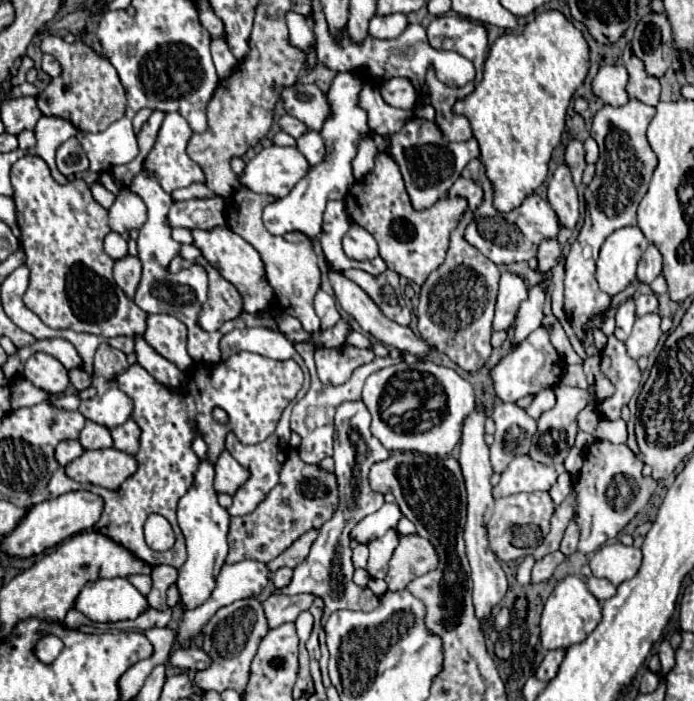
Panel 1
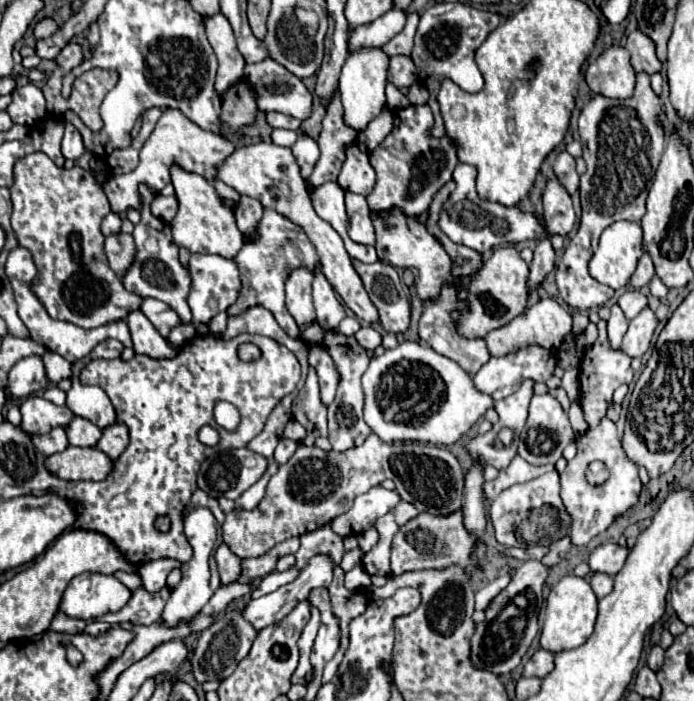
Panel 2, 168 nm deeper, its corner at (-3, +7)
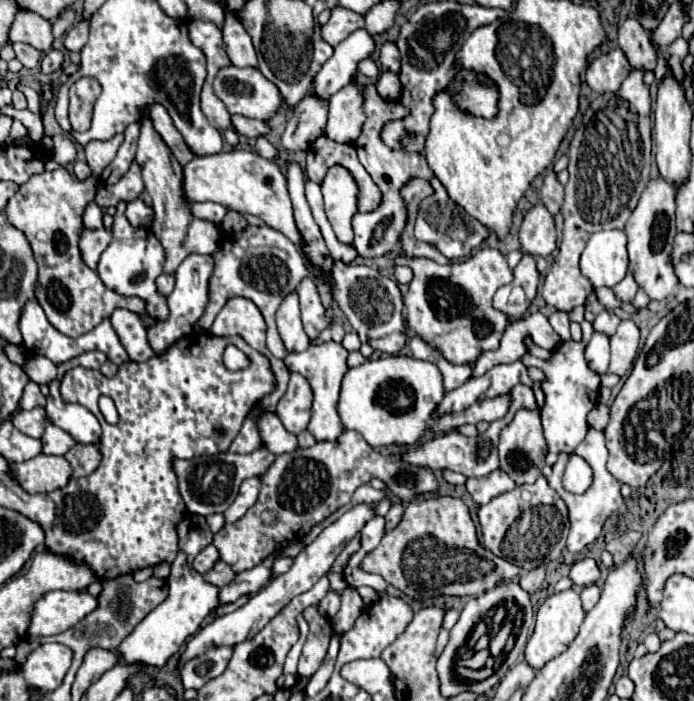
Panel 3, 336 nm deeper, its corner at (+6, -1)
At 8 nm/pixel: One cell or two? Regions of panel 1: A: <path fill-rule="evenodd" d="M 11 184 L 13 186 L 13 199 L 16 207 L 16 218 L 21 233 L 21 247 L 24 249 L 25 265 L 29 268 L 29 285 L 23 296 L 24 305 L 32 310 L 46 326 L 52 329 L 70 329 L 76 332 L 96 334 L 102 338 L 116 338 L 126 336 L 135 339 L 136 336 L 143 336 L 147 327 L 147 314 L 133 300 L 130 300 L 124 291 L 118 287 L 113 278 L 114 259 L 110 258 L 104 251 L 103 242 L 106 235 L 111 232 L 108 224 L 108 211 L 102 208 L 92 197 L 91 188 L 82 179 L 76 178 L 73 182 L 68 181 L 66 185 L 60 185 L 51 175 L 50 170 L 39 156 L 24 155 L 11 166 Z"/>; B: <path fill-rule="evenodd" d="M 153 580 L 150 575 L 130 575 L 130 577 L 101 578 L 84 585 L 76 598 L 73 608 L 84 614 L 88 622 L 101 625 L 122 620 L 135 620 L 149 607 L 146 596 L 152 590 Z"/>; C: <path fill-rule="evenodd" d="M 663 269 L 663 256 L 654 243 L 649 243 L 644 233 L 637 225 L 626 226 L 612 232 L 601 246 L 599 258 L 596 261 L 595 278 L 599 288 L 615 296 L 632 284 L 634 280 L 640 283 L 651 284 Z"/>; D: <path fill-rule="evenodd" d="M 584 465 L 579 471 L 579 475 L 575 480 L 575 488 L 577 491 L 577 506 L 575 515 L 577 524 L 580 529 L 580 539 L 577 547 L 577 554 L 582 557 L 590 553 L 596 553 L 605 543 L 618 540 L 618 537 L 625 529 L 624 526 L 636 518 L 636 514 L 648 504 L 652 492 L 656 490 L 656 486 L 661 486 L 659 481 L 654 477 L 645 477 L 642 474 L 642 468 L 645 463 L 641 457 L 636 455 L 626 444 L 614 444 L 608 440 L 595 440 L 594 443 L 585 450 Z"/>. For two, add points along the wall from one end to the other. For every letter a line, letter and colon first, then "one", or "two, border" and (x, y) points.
A: one
B: two, border (127, 577), (135, 587), (145, 596)
C: two, border (649, 243), (637, 261), (636, 279)
D: one

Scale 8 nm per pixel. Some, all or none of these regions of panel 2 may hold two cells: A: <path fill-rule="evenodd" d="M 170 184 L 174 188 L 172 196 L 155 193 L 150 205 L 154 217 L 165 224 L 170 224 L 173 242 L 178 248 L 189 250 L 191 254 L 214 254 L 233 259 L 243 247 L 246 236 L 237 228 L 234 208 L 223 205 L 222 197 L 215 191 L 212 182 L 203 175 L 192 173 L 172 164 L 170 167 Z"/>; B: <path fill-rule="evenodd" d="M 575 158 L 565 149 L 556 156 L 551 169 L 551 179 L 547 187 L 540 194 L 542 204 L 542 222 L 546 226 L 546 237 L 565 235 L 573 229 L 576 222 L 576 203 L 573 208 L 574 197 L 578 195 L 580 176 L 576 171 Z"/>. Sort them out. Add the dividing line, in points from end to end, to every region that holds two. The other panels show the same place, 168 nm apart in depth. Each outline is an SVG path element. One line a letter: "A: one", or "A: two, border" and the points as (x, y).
A: two, border (173, 194), (177, 201), (177, 207), (176, 212), (169, 221), (170, 223)
B: two, border (552, 175), (562, 186), (573, 197)

